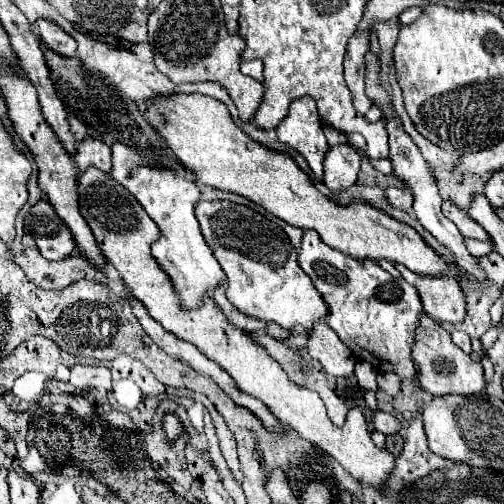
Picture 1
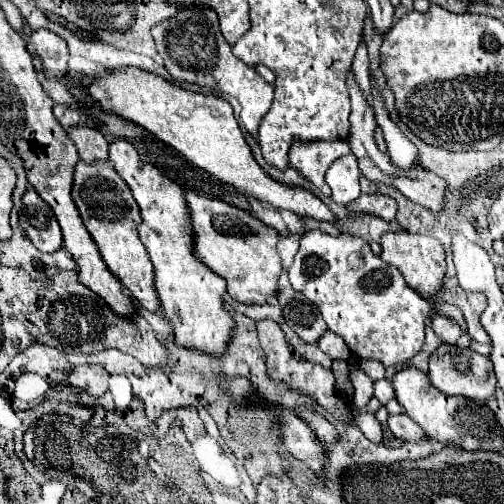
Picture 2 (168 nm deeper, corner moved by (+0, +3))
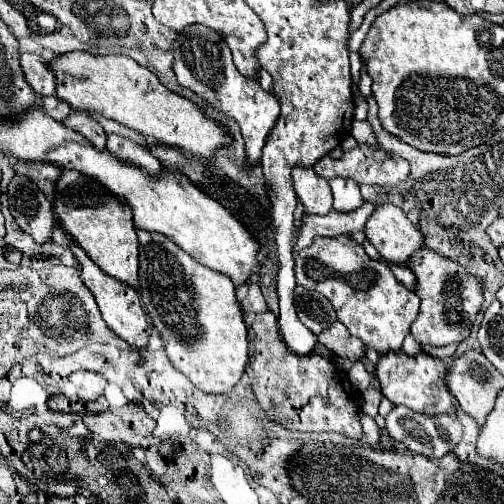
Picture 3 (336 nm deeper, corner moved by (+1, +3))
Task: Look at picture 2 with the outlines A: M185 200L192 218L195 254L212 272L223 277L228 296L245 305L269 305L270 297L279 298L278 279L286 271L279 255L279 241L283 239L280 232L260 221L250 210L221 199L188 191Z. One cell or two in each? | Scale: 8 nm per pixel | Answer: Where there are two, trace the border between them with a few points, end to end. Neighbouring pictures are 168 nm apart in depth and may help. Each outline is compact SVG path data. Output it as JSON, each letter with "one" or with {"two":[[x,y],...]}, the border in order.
{"A":"one"}

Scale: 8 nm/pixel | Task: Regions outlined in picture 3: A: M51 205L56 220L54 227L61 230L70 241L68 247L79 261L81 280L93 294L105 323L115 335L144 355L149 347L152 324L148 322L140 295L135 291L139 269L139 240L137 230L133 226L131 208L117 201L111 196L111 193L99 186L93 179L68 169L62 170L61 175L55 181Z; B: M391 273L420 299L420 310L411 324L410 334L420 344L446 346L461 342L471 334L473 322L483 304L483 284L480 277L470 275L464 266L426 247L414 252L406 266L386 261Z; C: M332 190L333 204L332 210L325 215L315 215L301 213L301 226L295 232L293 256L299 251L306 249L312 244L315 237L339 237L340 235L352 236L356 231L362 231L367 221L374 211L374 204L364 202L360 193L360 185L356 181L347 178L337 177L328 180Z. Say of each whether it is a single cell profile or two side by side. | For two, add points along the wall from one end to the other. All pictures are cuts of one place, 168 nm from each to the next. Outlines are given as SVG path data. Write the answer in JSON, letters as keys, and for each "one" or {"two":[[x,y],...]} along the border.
{"A":{"two":[[70,243],[77,245],[108,275],[135,287]]},"B":{"two":[[405,267],[412,272],[414,277],[412,289]]},"C":{"two":[[363,201],[357,208],[348,212],[332,210]]}}

